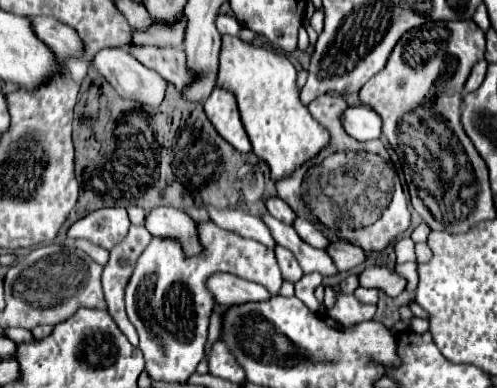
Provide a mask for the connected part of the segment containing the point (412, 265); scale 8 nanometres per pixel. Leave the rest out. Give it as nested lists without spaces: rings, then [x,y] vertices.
[[[417,259],[413,262],[401,262],[395,265],[395,271],[399,272],[407,280],[406,289],[413,291],[418,285]]]

